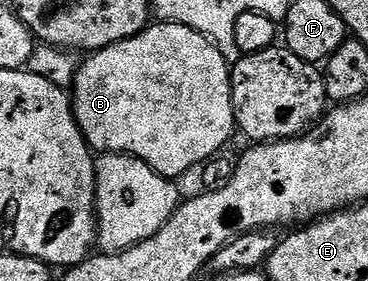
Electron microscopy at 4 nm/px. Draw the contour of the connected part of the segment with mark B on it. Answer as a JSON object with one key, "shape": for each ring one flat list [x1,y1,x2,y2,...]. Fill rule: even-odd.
{"shape":[[155,21,148,25,140,35,129,37,120,43,109,45,100,51,90,52,87,59,78,64,73,84,73,106,75,108,75,120,85,137,85,141,91,146,92,152,106,153,108,155,134,155,136,159,145,161,159,175,169,180,178,180,178,175,186,173,190,167,211,159,231,139,231,134,236,134,235,114,233,113,233,97,231,96,231,68,228,56,210,39,201,33,189,29,180,23,169,23,166,21]]}

